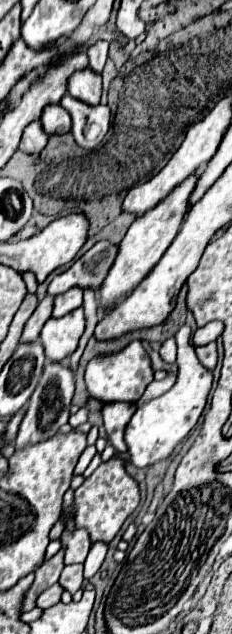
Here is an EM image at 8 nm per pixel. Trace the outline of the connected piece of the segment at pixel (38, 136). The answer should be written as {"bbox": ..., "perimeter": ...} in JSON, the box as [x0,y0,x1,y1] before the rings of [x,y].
{"bbox":[19,120,47,154],"perimeter":[[[35,120],[25,128],[19,150],[25,152],[25,154],[37,154],[37,152],[41,152],[45,148],[45,142],[47,142],[47,134],[41,128],[41,122]]]}

